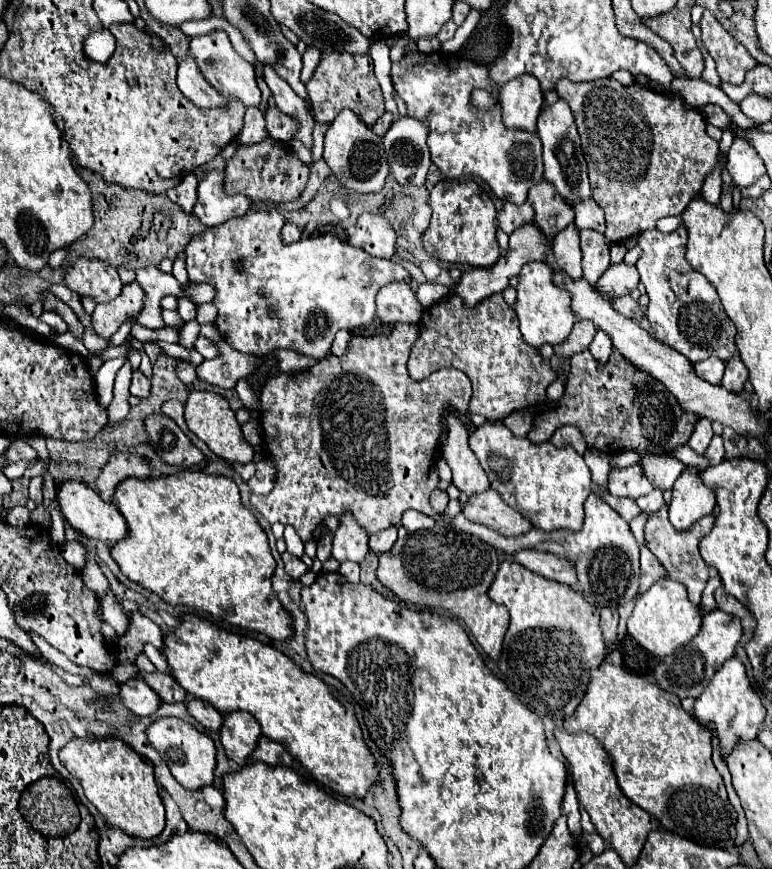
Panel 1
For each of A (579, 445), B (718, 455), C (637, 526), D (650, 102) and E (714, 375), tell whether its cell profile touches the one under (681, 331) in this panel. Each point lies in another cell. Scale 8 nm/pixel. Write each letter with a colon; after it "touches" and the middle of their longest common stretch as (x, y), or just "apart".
A: apart
B: apart
C: apart
D: touches (647, 230)
E: touches (710, 356)

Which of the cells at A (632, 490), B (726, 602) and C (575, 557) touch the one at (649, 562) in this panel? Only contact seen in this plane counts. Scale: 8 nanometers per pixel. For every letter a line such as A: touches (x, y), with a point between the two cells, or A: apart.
A: apart
B: apart
C: touches (639, 562)

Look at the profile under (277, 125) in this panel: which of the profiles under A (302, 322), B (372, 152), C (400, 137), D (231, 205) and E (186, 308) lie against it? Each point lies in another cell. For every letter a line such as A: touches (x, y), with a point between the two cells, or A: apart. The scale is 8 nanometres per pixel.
A: apart
B: apart
C: apart
D: apart
E: apart

